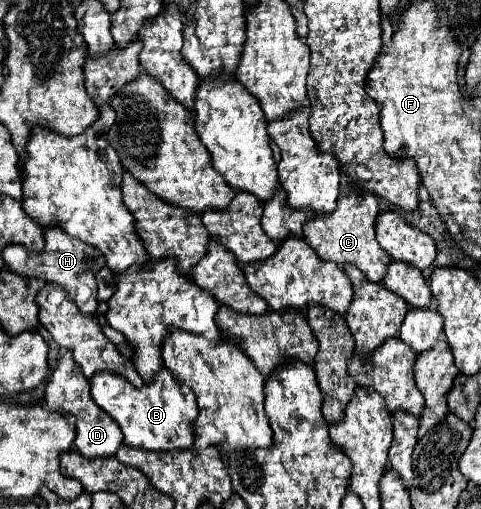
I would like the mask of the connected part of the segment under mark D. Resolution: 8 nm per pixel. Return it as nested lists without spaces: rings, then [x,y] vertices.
[[[65,351],[65,355],[59,359],[57,369],[53,371],[47,389],[45,389],[45,403],[51,411],[57,413],[71,413],[77,417],[77,437],[75,437],[75,449],[85,459],[107,459],[115,457],[117,449],[123,445],[121,429],[119,425],[101,409],[95,405],[91,393],[89,393],[89,381],[81,375],[81,367],[73,361],[71,351]]]

